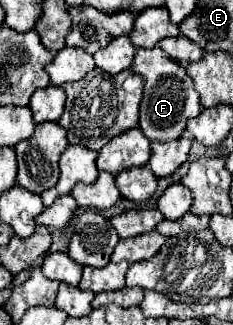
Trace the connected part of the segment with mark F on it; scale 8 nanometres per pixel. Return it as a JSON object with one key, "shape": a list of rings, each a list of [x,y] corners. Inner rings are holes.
{"shape":[[[159,46],[155,48],[139,48],[135,52],[133,70],[145,78],[145,94],[139,110],[139,128],[151,142],[165,142],[177,140],[189,118],[199,116],[201,104],[199,94],[193,88],[193,80],[187,76],[185,68],[171,60]]]}

